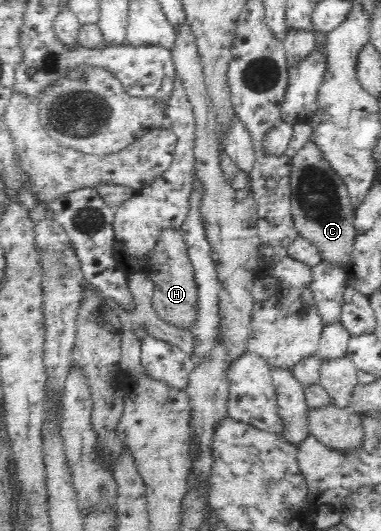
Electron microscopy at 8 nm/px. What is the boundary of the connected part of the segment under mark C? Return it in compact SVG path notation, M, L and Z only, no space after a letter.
M312 138L292 157L291 168L290 201L294 225L299 236L306 238L319 249L323 261L344 268L350 259L356 235L356 211L352 207L345 181L331 169L329 161L325 160L321 149Z

